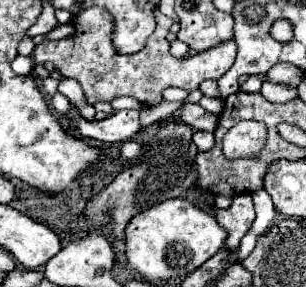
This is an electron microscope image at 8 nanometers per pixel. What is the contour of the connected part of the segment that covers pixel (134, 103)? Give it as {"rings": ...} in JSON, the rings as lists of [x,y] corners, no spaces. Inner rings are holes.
{"rings":[[[119,97],[119,99],[111,101],[111,107],[115,107],[117,111],[121,111],[121,109],[141,109],[141,103],[137,99],[131,99],[131,97]]]}

